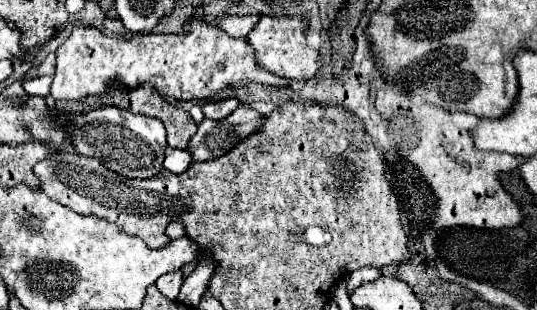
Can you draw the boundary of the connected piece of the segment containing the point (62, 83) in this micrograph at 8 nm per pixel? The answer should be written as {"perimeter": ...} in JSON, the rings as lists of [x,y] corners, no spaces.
{"perimeter":[[[190,20],[182,26],[182,34],[136,36],[128,40],[106,36],[94,26],[72,30],[70,38],[56,50],[56,74],[50,96],[54,100],[84,100],[88,96],[102,96],[112,86],[136,88],[146,82],[152,84],[160,96],[176,102],[206,100],[244,82],[270,86],[290,84],[290,80],[276,78],[256,66],[254,54],[244,40],[230,38],[226,32],[202,20]]]}

